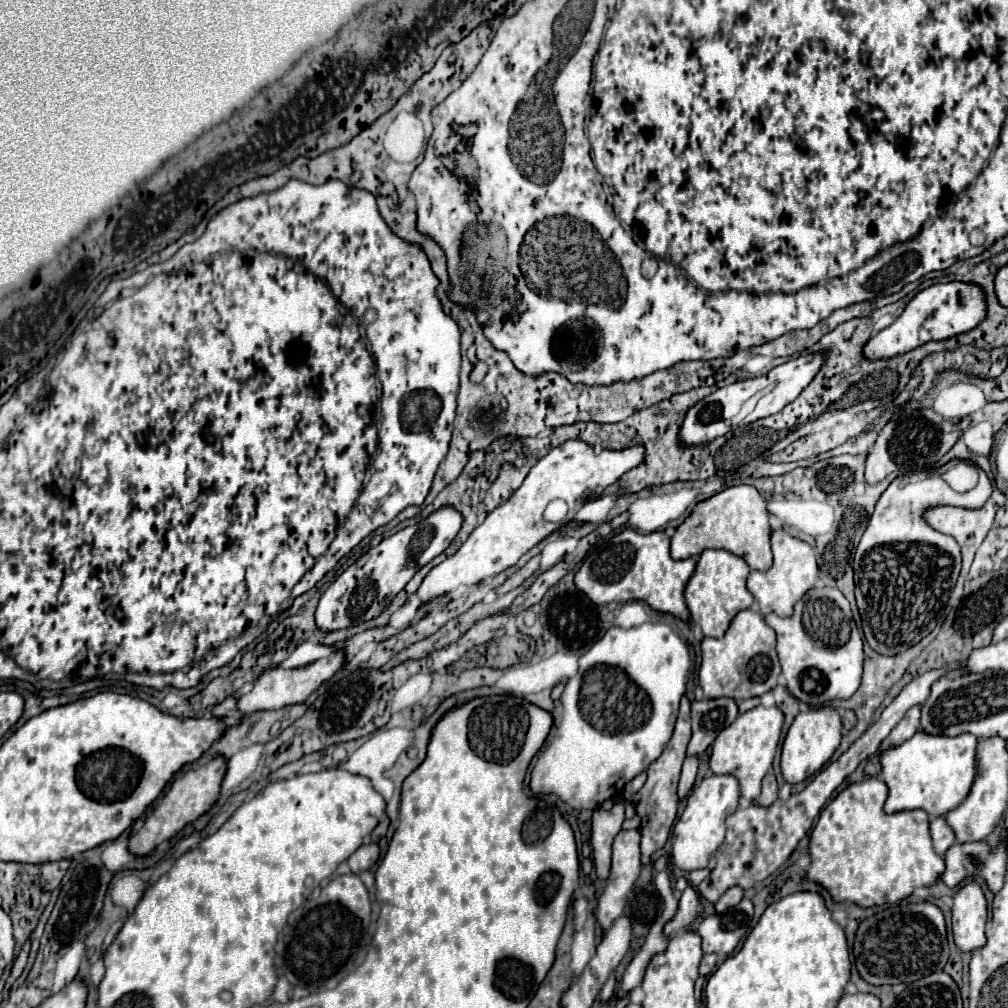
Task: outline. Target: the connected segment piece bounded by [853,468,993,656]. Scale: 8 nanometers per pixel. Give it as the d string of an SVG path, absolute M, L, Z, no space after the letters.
M979 468L979 482L973 490L961 494L947 486L947 482L941 476L927 476L917 482L903 482L899 484L899 478L895 478L887 490L881 494L879 502L875 504L875 512L869 518L867 530L861 536L861 542L855 550L853 570L855 570L855 598L857 608L863 622L863 634L869 642L869 646L885 656L893 656L899 652L905 652L909 646L915 646L921 638L925 638L941 620L943 608L947 604L947 598L951 594L951 588L955 586L961 570L961 552L955 538L945 536L931 526L923 522L923 510L935 504L953 504L963 508L981 508L987 498L993 492L993 484L987 478L987 474Z

